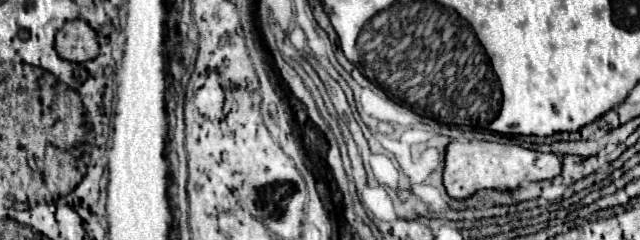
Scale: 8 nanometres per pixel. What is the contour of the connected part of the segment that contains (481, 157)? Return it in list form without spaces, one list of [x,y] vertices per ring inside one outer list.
[[[452,141],[446,145],[444,155],[444,173],[442,183],[446,187],[448,197],[462,201],[470,199],[480,189],[492,191],[514,191],[526,181],[544,181],[554,179],[560,173],[560,159],[552,153],[538,153],[518,145],[502,145],[488,141]]]

